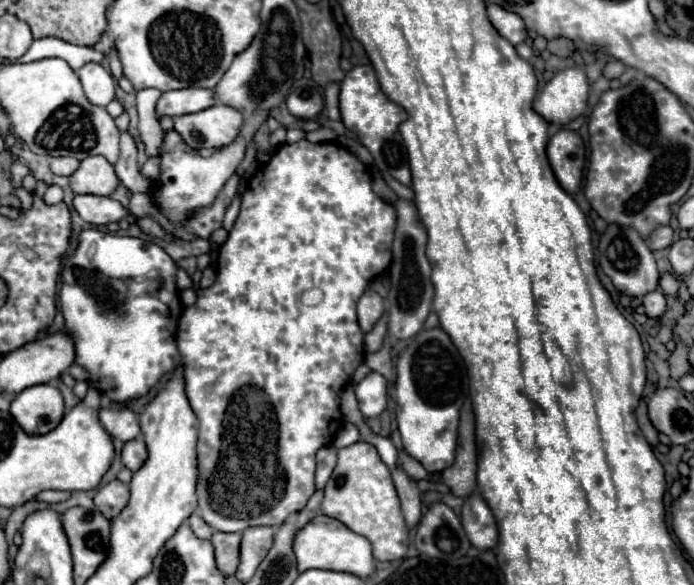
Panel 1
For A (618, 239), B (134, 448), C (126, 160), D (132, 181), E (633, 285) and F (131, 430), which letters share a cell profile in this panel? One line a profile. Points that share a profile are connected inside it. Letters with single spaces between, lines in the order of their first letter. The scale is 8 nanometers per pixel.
A E
B
C D
F

